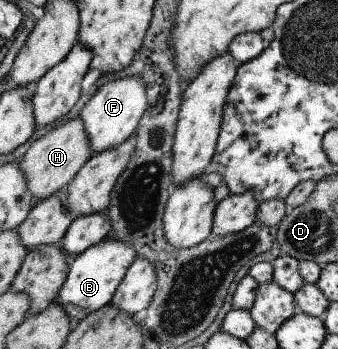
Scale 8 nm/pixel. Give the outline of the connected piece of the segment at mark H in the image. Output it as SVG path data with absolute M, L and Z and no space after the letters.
M79 116L59 124L33 141L18 161L19 170L23 172L23 178L27 184L27 192L31 194L31 201L39 202L51 196L53 192L66 187L92 154L93 150L89 148L89 140Z

